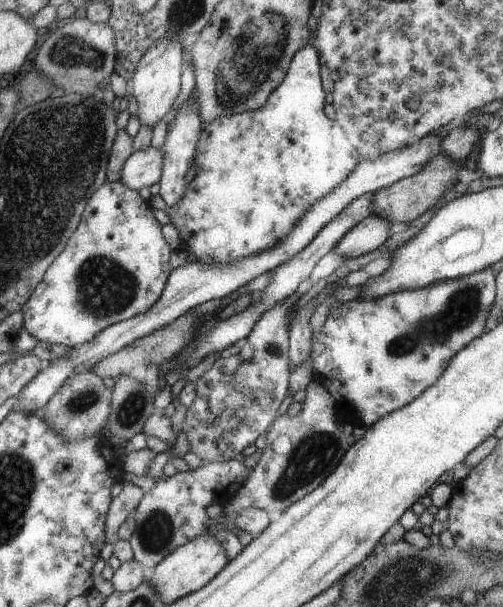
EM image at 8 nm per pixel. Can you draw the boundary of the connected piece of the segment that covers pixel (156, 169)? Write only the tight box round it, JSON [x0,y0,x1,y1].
[120,146,163,191]

